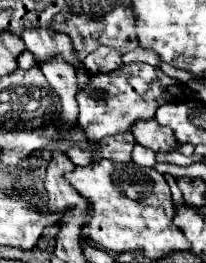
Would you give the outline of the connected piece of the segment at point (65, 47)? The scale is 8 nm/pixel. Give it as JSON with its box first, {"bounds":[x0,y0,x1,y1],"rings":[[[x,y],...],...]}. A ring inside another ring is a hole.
{"bounds":[22,28,88,72],"rings":[[[30,28],[30,30],[24,32],[22,40],[24,40],[24,44],[26,44],[26,50],[30,50],[30,52],[36,56],[36,62],[38,62],[38,64],[44,62],[44,60],[48,60],[48,58],[62,56],[66,62],[70,62],[70,64],[74,66],[74,70],[84,68],[84,72],[88,72],[86,66],[84,66],[80,60],[76,60],[76,52],[72,52],[72,40],[70,40],[70,38],[56,38],[56,32],[54,32],[52,28]]]}

